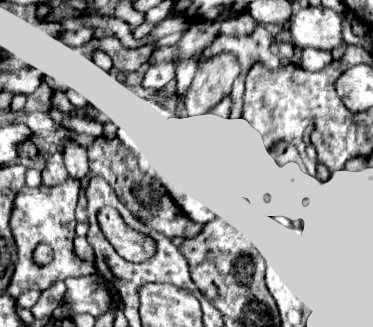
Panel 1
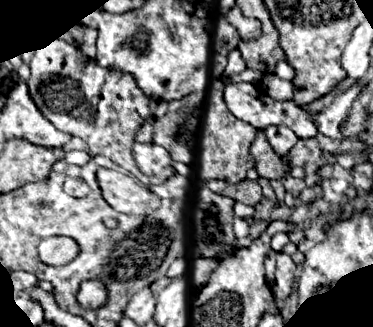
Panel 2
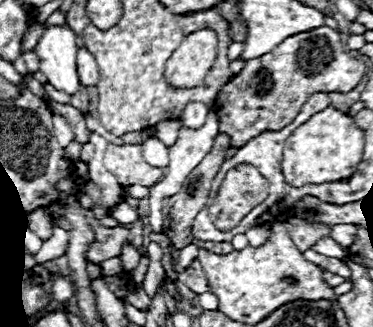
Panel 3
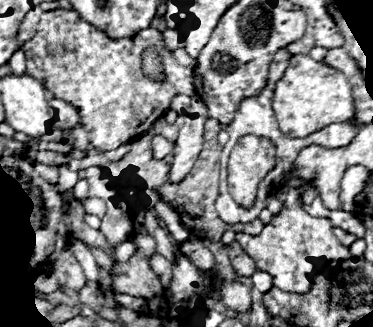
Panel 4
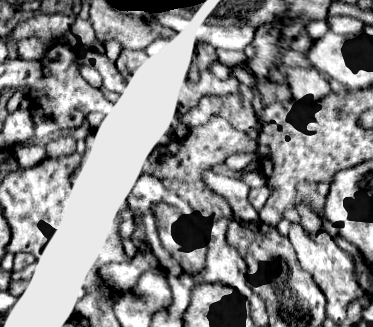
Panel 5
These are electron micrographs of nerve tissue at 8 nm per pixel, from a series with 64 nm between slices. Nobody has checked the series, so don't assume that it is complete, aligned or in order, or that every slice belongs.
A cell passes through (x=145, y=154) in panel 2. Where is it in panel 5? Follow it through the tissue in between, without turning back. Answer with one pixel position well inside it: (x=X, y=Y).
(x=258, y=198)

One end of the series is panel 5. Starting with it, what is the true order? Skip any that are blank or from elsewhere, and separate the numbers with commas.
5, 4, 3, 1, 2

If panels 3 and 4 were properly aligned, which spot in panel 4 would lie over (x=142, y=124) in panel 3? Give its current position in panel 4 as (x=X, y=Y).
(x=142, y=130)

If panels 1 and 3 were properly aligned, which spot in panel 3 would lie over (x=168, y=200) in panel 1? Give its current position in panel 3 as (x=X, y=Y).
(x=196, y=164)

